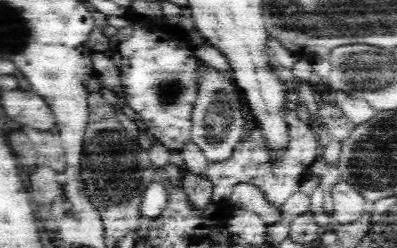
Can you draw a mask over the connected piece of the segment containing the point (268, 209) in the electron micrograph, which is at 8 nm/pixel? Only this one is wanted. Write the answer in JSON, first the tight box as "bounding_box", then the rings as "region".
{"bounding_box":[227,184,283,230],"region":[[[237,184],[237,186],[233,186],[233,192],[231,192],[231,196],[227,200],[233,202],[237,206],[237,210],[247,210],[247,212],[259,214],[259,218],[265,224],[271,224],[271,230],[275,230],[275,226],[279,222],[283,222],[281,210],[273,208],[265,200],[263,192],[253,184]]]}

